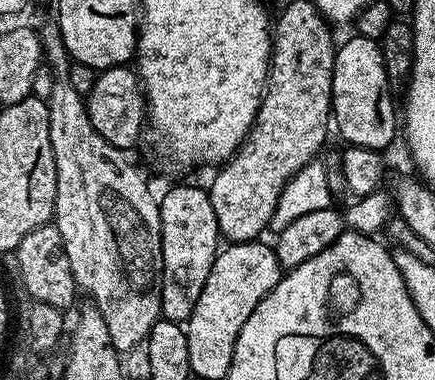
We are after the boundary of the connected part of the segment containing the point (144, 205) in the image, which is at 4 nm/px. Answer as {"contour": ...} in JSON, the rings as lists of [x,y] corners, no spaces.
{"contour":[[[49,24],[43,30],[40,29],[39,35],[42,42],[42,55],[49,69],[52,70],[52,88],[51,98],[47,101],[49,106],[49,129],[51,130],[51,150],[55,154],[55,166],[57,167],[57,201],[53,207],[55,223],[59,234],[63,234],[63,246],[67,250],[67,258],[71,262],[71,274],[75,278],[78,289],[82,293],[85,292],[90,296],[92,307],[99,310],[99,314],[103,318],[103,322],[107,322],[107,334],[111,334],[111,342],[117,347],[118,353],[126,354],[133,347],[144,345],[149,338],[149,332],[155,326],[155,322],[161,316],[161,271],[163,270],[163,254],[161,253],[161,205],[158,197],[153,197],[153,192],[149,189],[147,181],[141,177],[141,172],[128,160],[126,153],[122,149],[111,146],[111,142],[107,142],[103,138],[103,134],[99,134],[99,130],[95,130],[95,126],[91,126],[89,115],[85,109],[85,97],[79,95],[71,86],[70,66],[71,57],[66,50],[65,43],[62,40],[62,34],[56,25]]]}

